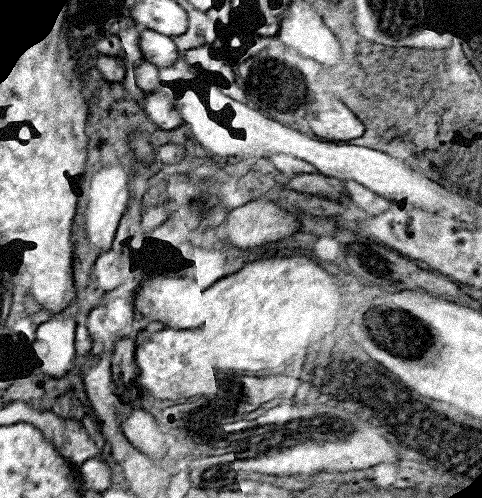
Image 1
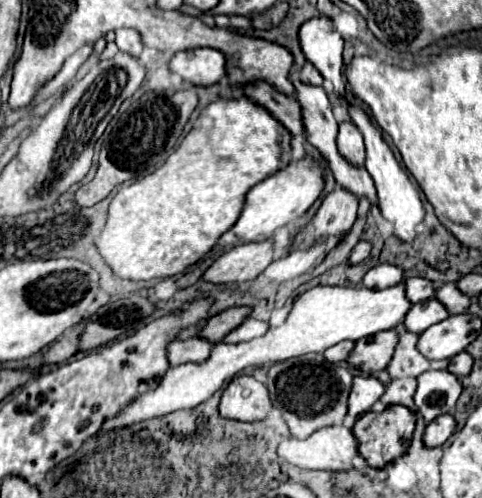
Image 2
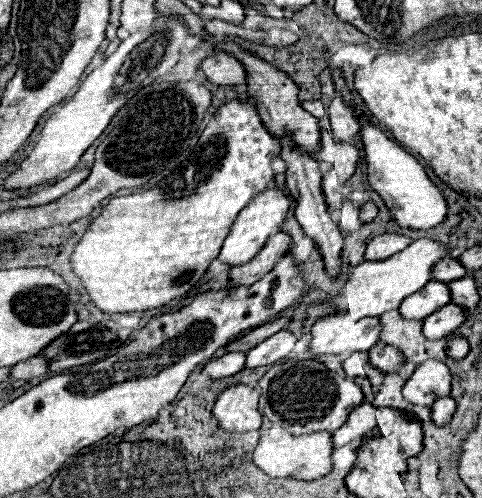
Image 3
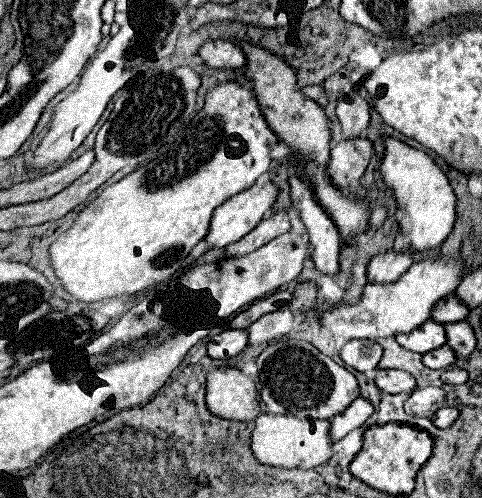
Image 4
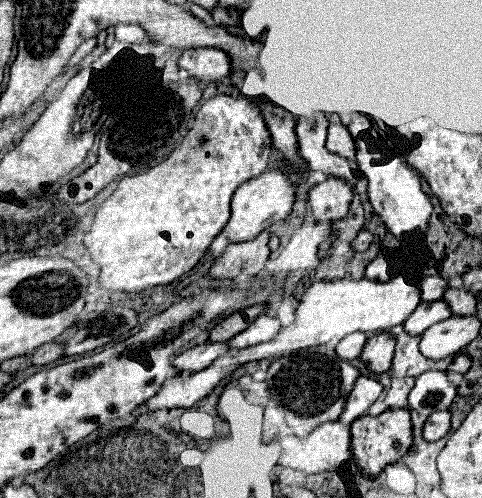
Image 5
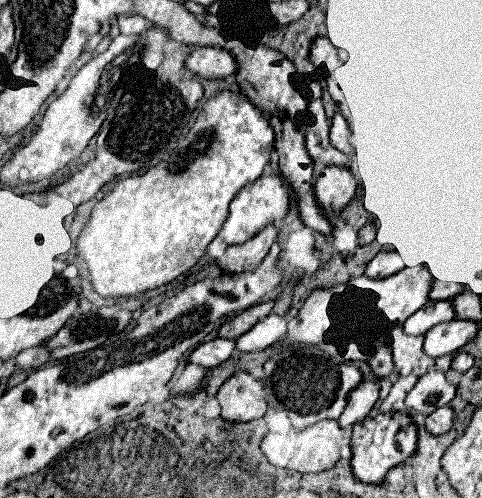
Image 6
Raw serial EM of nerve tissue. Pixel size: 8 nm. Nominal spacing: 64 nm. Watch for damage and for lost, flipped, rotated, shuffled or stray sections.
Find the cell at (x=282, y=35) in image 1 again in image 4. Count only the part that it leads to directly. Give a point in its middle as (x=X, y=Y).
(x=279, y=441)

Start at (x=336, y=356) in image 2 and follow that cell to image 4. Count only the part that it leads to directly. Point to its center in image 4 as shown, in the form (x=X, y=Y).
(x=361, y=355)

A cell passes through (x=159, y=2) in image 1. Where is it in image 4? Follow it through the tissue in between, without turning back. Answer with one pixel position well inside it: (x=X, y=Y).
(x=443, y=358)

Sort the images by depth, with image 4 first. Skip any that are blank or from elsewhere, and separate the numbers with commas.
4, 3, 6, 5, 2, 1

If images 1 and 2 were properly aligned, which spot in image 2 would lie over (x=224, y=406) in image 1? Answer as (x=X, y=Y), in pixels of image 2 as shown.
(x=123, y=139)

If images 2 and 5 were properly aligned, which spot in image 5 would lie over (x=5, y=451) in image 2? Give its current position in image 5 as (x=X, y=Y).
(x=0, y=444)

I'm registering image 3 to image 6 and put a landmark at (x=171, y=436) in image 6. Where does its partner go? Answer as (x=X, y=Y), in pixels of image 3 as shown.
(x=178, y=449)

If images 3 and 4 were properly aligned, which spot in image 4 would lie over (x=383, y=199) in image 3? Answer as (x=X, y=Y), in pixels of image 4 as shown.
(x=388, y=207)

